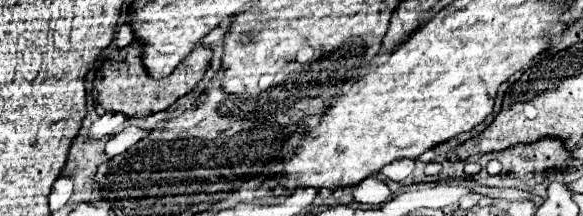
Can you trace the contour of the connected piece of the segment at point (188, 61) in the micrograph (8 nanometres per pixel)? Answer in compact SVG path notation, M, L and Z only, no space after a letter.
M133 42L125 48L121 48L115 56L103 60L103 64L97 68L97 76L95 76L95 90L97 90L97 104L105 110L105 112L119 112L125 116L135 116L135 118L143 118L161 110L167 110L177 98L185 96L187 92L193 90L193 86L203 78L209 62L211 62L211 50L209 48L195 48L175 70L171 76L163 78L163 80L153 80L151 76L147 76L143 62L141 62L141 44Z

